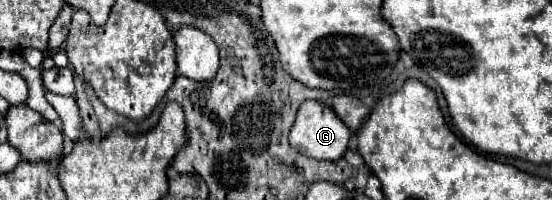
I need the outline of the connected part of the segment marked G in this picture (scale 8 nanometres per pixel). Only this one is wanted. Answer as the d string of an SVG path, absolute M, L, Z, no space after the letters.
M305 100L297 110L297 118L289 134L289 144L301 154L315 160L339 160L347 150L349 138L351 130L337 118L337 114L327 104L321 104L317 100Z

